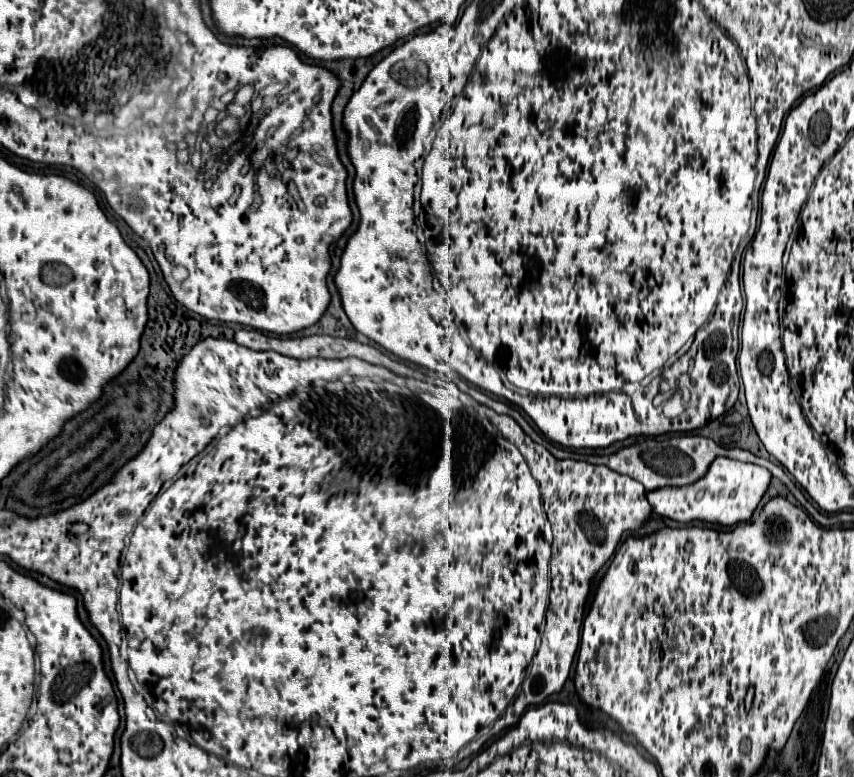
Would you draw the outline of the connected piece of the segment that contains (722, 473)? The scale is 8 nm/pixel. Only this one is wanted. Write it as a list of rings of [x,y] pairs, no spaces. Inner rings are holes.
[[[716,458],[708,474],[698,482],[682,488],[660,488],[648,492],[648,502],[652,504],[656,514],[676,520],[680,524],[698,520],[708,524],[734,526],[738,522],[748,522],[752,518],[752,512],[760,506],[760,500],[766,494],[770,480],[772,474],[762,466],[746,464],[730,458]]]

